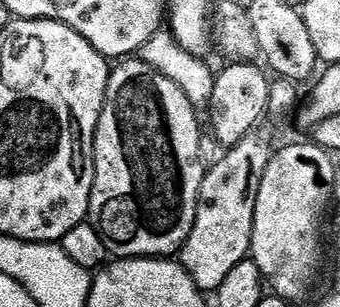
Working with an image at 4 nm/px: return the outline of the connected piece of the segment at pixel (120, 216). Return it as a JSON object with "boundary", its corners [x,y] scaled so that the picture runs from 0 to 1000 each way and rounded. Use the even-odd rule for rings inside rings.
{"boundary":[[[376,189],[326,225],[318,277],[312,280],[312,319],[300,345],[300,371],[288,384],[282,414],[282,446],[276,450],[276,515],[282,518],[282,564],[276,567],[276,606],[271,609],[271,642],[259,674],[265,723],[288,749],[300,788],[312,788],[321,824],[341,840],[494,840],[526,824],[529,808],[547,788],[559,749],[571,736],[576,707],[576,674],[588,664],[588,609],[600,590],[606,534],[588,524],[588,404],[576,394],[579,355],[535,306],[500,254],[465,241],[438,208],[426,208],[409,189]]]}

